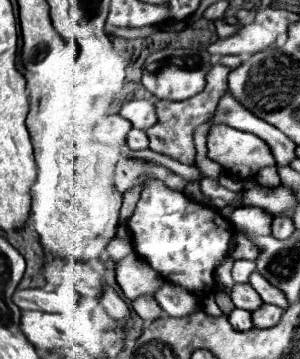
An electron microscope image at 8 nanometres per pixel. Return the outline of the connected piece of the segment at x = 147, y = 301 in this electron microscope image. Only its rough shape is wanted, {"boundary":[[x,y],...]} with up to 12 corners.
{"boundary":[[152,296],[134,300],[132,308],[142,320],[156,320],[162,308]]}

